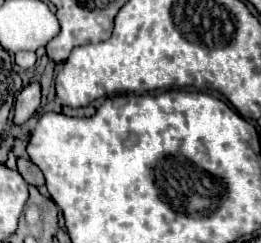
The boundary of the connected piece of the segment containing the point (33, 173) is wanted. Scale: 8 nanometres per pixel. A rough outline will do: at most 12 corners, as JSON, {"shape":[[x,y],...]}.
{"shape":[[18,158],[18,172],[28,184],[42,186],[44,176],[32,160]]}

